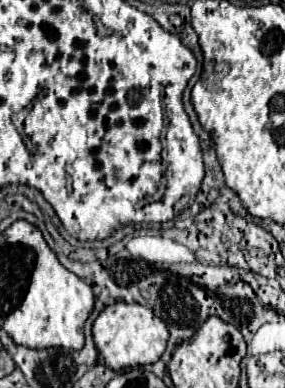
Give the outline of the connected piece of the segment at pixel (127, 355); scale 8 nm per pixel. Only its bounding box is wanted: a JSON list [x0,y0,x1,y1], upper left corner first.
[93,302,167,370]

